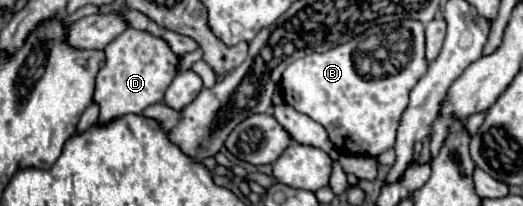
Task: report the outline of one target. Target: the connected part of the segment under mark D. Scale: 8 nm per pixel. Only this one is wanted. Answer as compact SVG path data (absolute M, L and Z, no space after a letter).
M128 27L106 47L104 65L104 97L94 97L100 105L100 123L122 117L126 113L142 113L148 105L162 101L166 87L178 75L178 55L170 45L148 31Z

